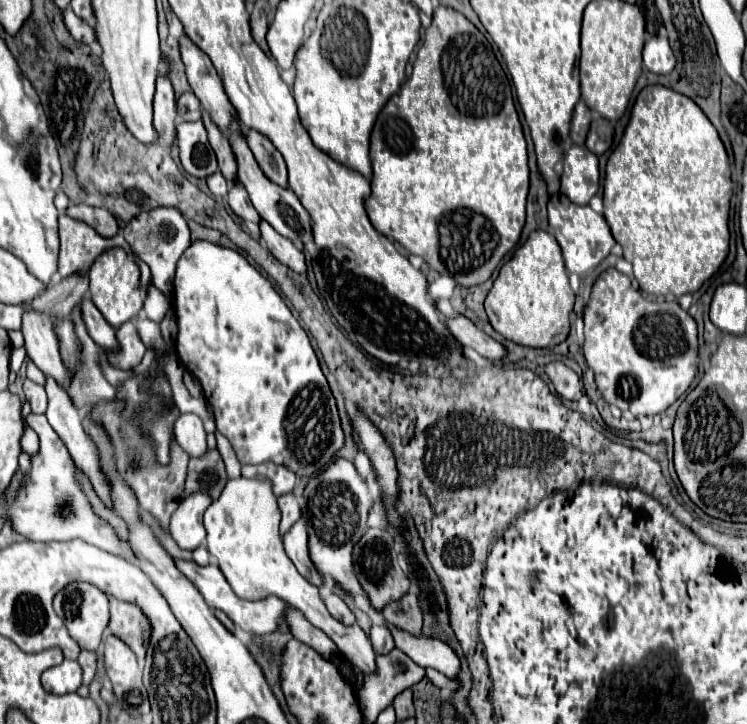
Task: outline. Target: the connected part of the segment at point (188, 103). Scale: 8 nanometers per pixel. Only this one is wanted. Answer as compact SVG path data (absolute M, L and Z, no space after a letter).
M185 92L177 98L177 114L181 120L201 120L201 104L193 92Z

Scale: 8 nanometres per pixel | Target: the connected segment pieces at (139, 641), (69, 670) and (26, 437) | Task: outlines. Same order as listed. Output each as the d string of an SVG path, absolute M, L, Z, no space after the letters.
M115 598L109 600L111 600L109 630L137 654L139 662L143 662L145 648L149 644L149 622L145 620L145 616L141 616L141 610L133 608L131 604L125 604Z
M65 660L43 672L41 684L49 694L69 694L83 684L83 670L77 660Z
M25 428L25 434L23 434L23 438L21 438L21 448L23 448L23 452L27 452L27 454L31 454L31 456L33 456L33 452L39 450L37 434L35 434L31 428Z

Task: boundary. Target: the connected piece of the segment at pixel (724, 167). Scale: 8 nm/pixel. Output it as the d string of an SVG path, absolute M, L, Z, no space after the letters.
M645 86L633 108L631 108L631 118L629 124L625 128L625 134L619 142L619 146L613 150L613 154L607 160L605 166L605 184L603 184L603 216L611 228L611 234L615 238L617 244L621 244L623 248L623 258L627 262L633 264L633 274L635 280L639 282L641 290L645 294L655 294L655 296L665 296L665 294L687 294L687 292L695 292L701 288L701 284L705 280L709 280L717 268L723 264L727 252L729 252L729 228L727 228L727 220L729 220L729 200L731 200L731 170L729 170L729 160L727 160L727 152L723 148L723 142L715 130L715 126L707 120L707 116L703 114L703 110L687 96L673 92L665 86Z

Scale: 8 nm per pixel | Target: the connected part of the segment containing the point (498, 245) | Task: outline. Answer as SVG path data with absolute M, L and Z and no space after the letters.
M439 6L433 14L433 24L425 32L425 42L417 54L417 60L413 64L411 78L401 86L401 90L389 98L389 102L383 106L383 110L377 116L377 122L371 132L371 166L373 166L373 178L371 178L371 194L365 198L365 210L375 226L377 232L383 236L399 242L409 254L421 256L429 268L433 268L439 274L447 274L455 278L461 286L477 286L491 278L493 270L499 266L503 256L517 244L521 236L521 228L525 224L525 198L529 190L529 168L527 168L527 148L525 138L521 130L519 116L515 116L515 104L511 96L509 80L497 62L491 44L487 38L457 10Z

